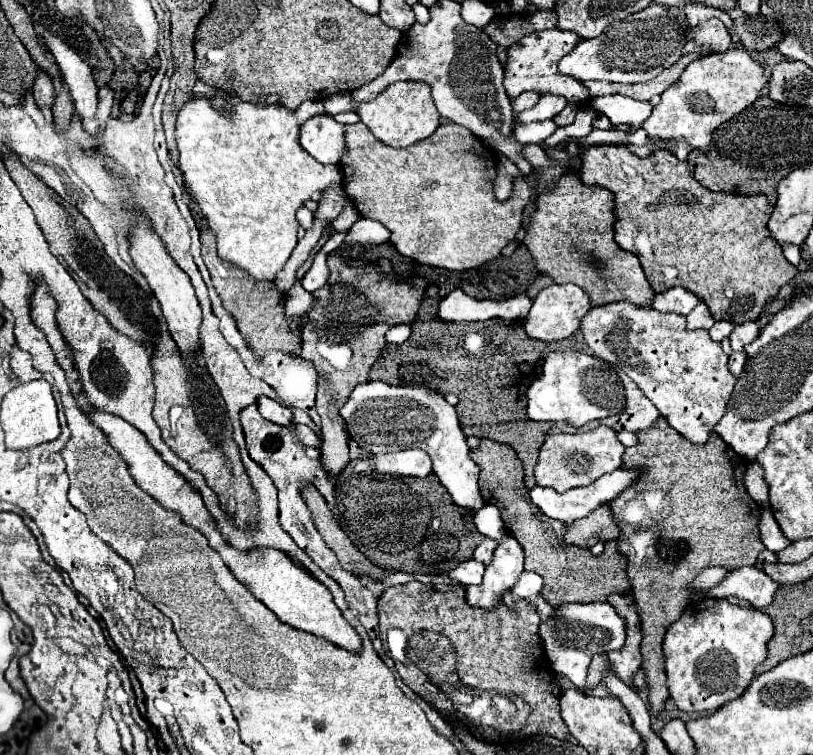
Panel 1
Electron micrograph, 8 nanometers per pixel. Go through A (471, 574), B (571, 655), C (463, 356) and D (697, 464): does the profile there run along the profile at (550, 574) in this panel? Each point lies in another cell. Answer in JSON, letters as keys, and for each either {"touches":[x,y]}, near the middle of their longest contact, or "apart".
{"A":"apart","B":{"touches":[581,603]},"C":{"touches":[511,447]},"D":{"touches":[625,564]}}

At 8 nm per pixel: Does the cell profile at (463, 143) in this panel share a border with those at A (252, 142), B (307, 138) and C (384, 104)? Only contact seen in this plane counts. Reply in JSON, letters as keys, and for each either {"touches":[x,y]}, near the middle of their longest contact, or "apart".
{"A":{"touches":[342,172]},"B":{"touches":[344,144]},"C":{"touches":[393,146]}}

